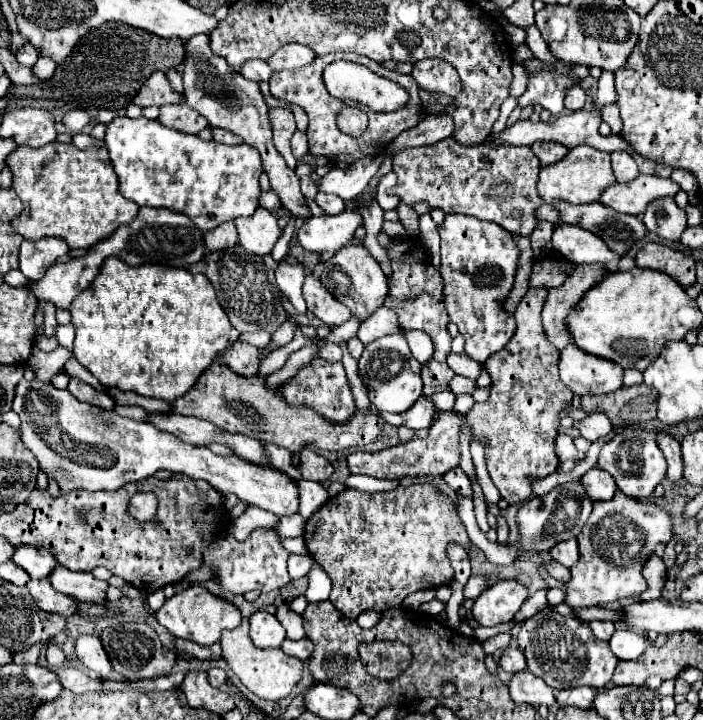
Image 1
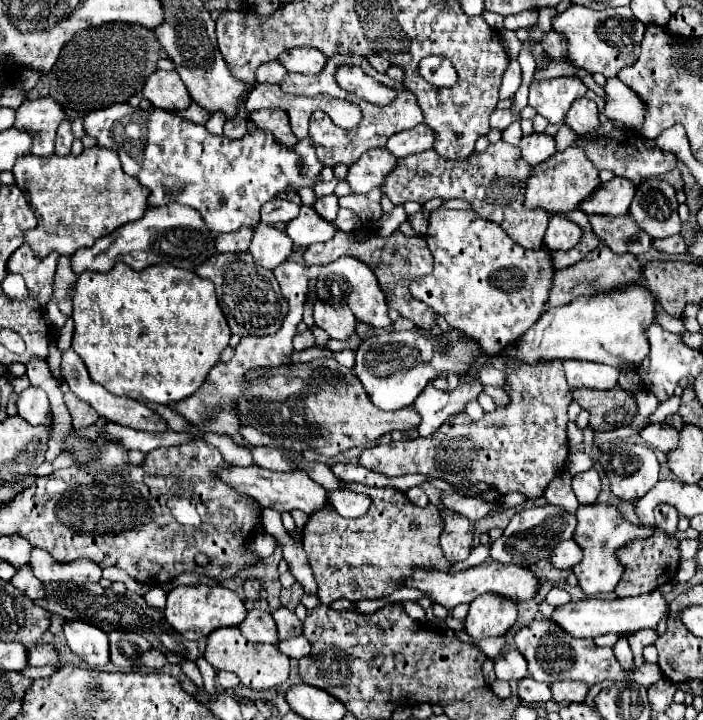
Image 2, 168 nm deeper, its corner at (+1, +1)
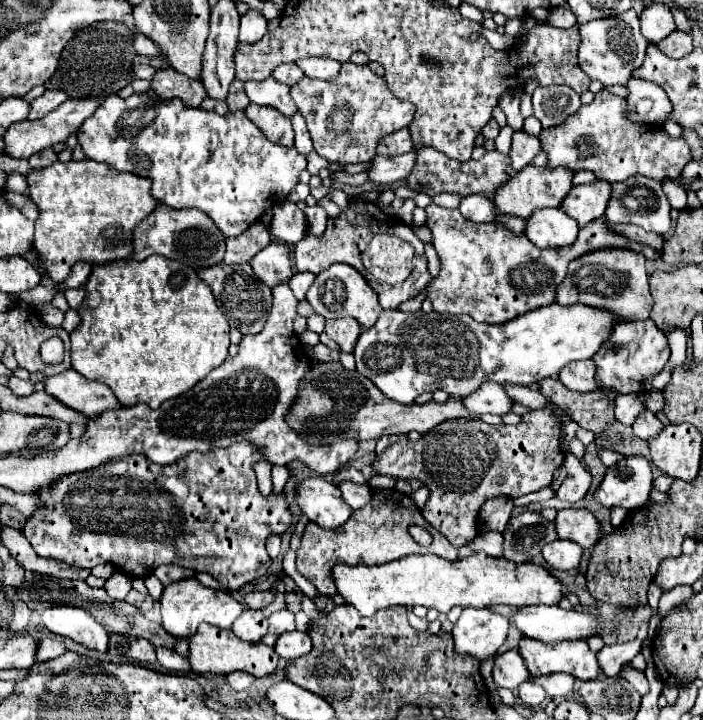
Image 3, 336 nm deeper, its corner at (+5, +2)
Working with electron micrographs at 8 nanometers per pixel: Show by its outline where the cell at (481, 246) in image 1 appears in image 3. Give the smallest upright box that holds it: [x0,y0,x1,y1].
[427,213,660,323]

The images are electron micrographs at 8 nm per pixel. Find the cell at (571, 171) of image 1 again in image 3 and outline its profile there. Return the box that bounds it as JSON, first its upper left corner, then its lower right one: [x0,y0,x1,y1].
[495,165,573,219]

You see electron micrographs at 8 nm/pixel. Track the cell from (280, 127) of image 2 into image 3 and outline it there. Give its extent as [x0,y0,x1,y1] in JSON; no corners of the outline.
[245,105,294,147]

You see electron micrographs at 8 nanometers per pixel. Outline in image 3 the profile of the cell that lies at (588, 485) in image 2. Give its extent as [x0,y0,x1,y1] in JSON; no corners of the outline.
[557,453,591,505]

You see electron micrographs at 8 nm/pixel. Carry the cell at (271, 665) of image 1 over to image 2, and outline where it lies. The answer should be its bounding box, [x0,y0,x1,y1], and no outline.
[205,626,289,690]

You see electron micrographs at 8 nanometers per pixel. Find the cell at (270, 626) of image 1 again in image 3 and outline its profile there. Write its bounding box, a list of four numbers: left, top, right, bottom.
[231,609,267,643]

